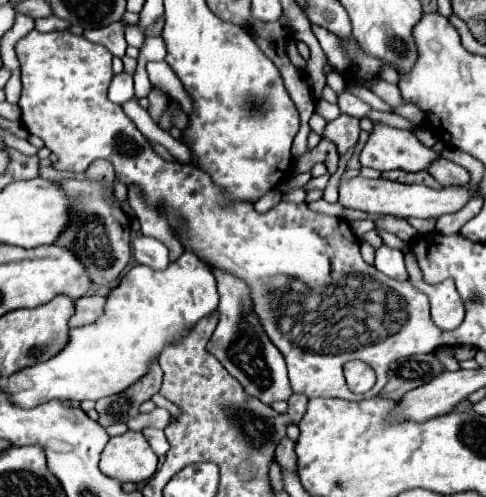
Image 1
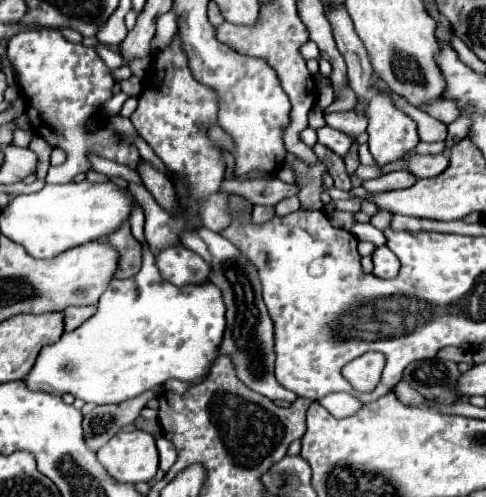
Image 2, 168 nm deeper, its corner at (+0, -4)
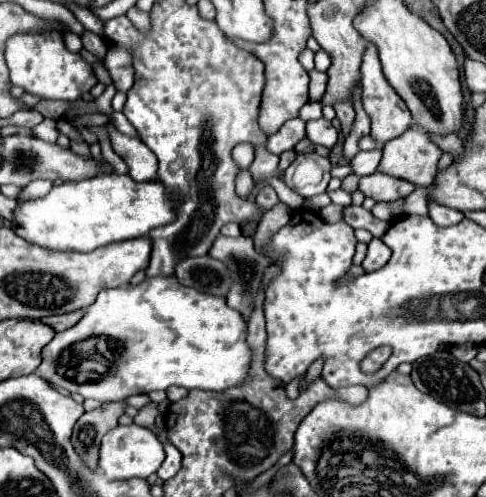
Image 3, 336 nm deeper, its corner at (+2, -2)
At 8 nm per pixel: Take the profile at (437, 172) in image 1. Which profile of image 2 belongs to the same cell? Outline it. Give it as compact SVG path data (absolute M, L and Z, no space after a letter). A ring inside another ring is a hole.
M410 151L410 153L406 153L404 161L406 161L406 169L420 179L436 177L448 167L446 155L420 155L416 151Z

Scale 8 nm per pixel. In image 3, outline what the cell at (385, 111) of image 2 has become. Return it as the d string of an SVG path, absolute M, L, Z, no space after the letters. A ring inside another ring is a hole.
M368 45L368 49L364 51L360 73L362 73L362 103L364 103L364 111L368 113L368 117L372 121L370 137L378 145L384 145L384 143L400 137L404 131L408 131L408 127L412 125L410 111L408 111L406 103L396 95L396 91L384 79L382 65L380 65L380 59L378 59L378 51L376 51L374 45Z

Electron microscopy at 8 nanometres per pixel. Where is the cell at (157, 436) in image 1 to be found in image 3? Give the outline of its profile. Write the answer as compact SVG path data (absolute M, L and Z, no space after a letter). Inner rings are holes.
M164 441L164 451L166 451L166 459L164 459L164 463L160 465L160 469L156 471L156 475L158 475L162 481L174 477L174 475L178 473L178 469L180 469L180 461L182 461L180 451L178 451L170 441Z

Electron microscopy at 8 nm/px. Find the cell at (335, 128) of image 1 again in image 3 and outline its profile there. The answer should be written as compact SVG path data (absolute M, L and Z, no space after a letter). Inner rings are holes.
M318 119L318 121L306 123L306 137L316 145L324 145L324 147L332 149L338 141L338 131L332 127L330 121Z

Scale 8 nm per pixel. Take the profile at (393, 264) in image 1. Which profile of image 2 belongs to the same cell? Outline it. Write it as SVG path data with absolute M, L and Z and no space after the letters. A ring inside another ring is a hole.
M376 247L376 251L372 253L372 261L374 261L374 271L372 271L374 275L384 279L392 279L398 275L400 261L388 247Z

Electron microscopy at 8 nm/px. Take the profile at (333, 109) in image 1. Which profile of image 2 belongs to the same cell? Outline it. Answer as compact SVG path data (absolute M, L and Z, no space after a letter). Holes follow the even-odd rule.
M354 110L333 112L325 115L326 124L356 139L366 131L368 119L366 114L359 115Z

